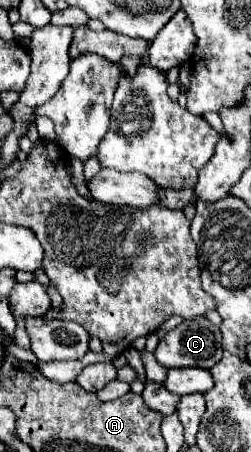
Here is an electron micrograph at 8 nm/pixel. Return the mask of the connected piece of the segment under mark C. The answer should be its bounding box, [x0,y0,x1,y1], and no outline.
[154,317,222,369]

